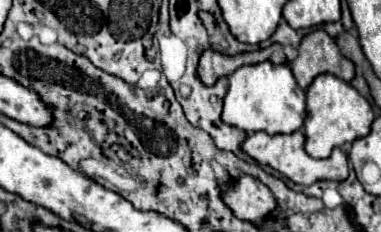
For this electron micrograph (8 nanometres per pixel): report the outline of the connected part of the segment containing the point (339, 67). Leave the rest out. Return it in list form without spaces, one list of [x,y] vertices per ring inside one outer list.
[[[312,31],[298,47],[298,57],[292,61],[292,73],[298,87],[306,89],[314,77],[322,73],[332,73],[342,81],[352,81],[354,63],[340,53],[338,45],[326,31]]]

